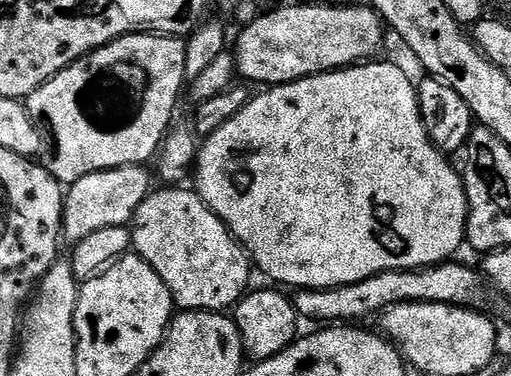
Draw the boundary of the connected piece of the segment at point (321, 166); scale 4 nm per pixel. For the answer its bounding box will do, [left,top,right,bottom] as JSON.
[194,60,468,290]

